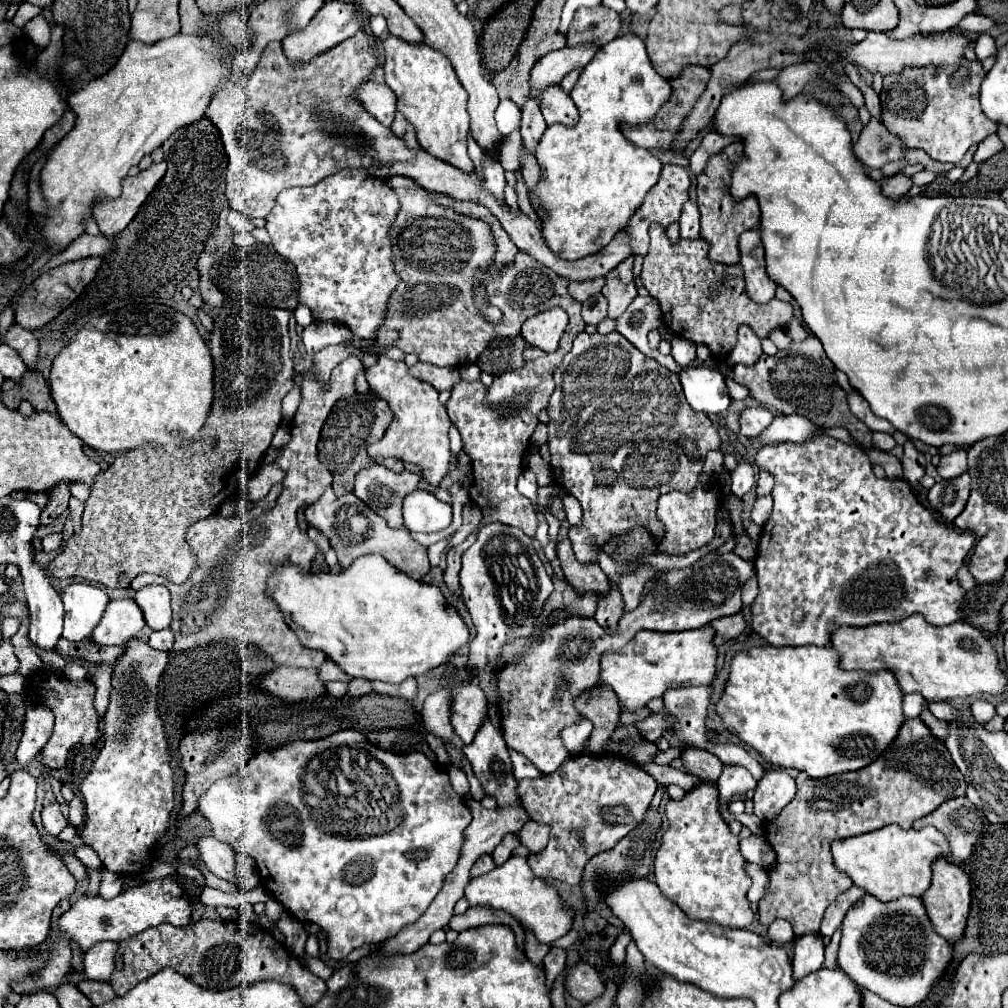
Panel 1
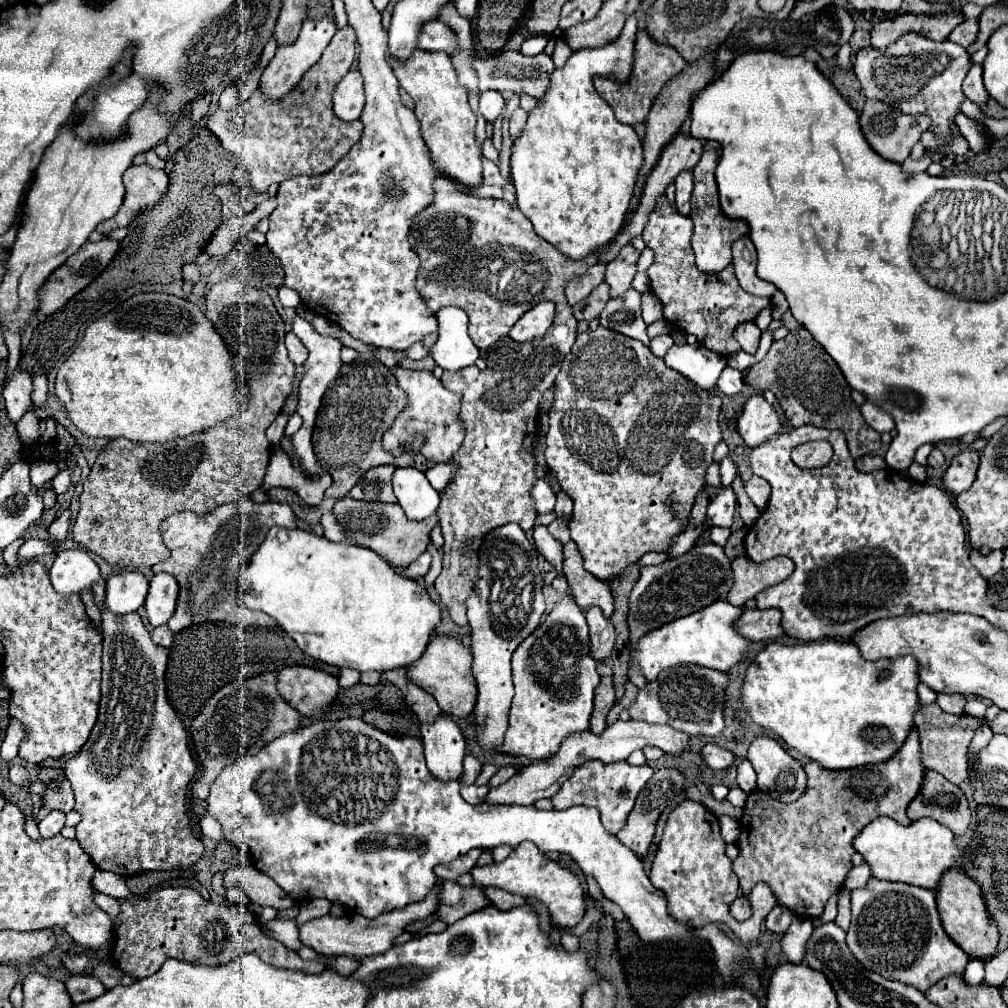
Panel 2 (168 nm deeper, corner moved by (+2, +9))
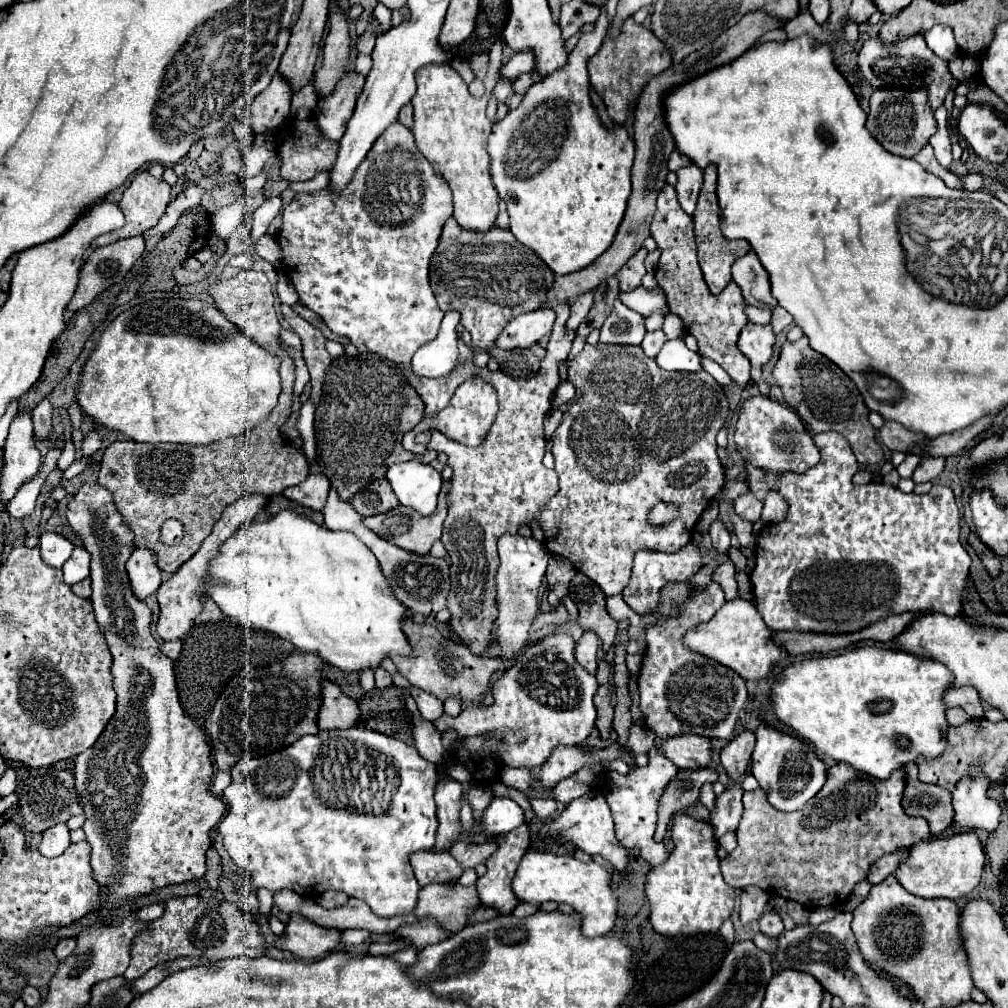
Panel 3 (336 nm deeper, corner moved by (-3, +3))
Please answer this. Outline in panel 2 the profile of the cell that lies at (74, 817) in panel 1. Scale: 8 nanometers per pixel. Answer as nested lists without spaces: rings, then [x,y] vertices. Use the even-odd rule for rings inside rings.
[[[61,782],[59,786],[51,788],[45,796],[45,804],[51,808],[51,810],[61,810],[61,812],[71,812],[73,810],[73,804],[75,804],[75,798],[73,798],[73,790],[69,784]]]

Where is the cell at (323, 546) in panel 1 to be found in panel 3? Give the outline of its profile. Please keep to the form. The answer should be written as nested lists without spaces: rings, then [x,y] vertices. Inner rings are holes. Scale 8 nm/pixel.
[[[372,352],[332,358],[322,386],[322,400],[316,408],[314,430],[320,470],[342,500],[348,502],[368,482],[384,478],[392,464],[414,458],[430,464],[436,458],[436,452],[412,454],[402,448],[402,436],[424,418],[424,408],[420,394],[396,362]]]

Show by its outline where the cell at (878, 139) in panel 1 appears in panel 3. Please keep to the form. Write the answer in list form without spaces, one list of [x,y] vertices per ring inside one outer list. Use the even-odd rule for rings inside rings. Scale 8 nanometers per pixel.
[[[920,86],[920,90],[874,90],[870,98],[870,112],[866,128],[872,132],[872,136],[892,154],[912,158],[916,152],[920,152],[930,136],[936,132],[936,120],[934,110],[928,104],[926,88]]]

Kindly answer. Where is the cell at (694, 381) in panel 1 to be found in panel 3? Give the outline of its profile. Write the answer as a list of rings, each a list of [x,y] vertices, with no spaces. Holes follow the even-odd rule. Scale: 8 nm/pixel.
[[[682,338],[666,340],[666,344],[662,346],[662,350],[656,356],[656,364],[662,370],[684,370],[684,372],[702,370],[700,354],[690,352]]]

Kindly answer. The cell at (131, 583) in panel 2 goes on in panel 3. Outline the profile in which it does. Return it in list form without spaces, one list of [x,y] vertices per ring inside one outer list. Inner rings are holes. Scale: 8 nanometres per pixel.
[[[136,548],[126,562],[130,586],[140,600],[146,600],[162,584],[160,568],[156,564],[156,554],[150,548]]]

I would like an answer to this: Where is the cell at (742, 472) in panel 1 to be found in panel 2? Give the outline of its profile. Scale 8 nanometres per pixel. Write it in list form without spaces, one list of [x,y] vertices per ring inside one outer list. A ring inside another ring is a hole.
[[[733,486],[723,488],[717,498],[711,500],[707,508],[707,524],[709,526],[731,526],[731,518],[737,508],[737,496],[733,492]]]

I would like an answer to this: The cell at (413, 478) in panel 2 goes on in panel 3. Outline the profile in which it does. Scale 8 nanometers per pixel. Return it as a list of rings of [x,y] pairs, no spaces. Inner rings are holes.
[[[418,460],[394,464],[388,470],[386,480],[402,506],[410,506],[424,516],[436,510],[442,476],[430,464]]]

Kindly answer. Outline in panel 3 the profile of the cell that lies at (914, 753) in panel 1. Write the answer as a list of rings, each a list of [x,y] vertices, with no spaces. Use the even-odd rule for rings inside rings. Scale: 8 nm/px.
[[[848,764],[832,766],[828,770],[828,780],[824,788],[812,800],[808,800],[802,810],[796,812],[780,812],[772,808],[766,800],[764,790],[760,788],[744,792],[744,816],[736,830],[738,846],[722,860],[722,876],[736,890],[744,890],[746,886],[758,886],[768,894],[784,896],[788,900],[806,904],[808,910],[842,904],[852,894],[852,888],[860,880],[866,880],[870,866],[880,856],[904,846],[912,846],[916,842],[924,842],[932,836],[924,818],[912,818],[904,814],[900,804],[902,792],[904,770],[894,770],[890,778],[878,780],[870,776],[862,778],[862,772],[852,770],[852,766]]]

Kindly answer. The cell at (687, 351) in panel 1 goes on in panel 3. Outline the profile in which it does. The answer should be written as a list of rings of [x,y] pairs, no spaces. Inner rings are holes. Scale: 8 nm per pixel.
[[[654,330],[654,332],[646,332],[646,336],[644,336],[644,340],[642,340],[640,346],[642,346],[642,350],[644,350],[646,356],[654,358],[664,342],[666,342],[666,334],[662,330]]]

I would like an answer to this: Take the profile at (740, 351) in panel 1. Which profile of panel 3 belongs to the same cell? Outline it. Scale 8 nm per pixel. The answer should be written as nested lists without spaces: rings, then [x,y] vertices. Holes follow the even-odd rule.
[[[748,322],[742,332],[740,332],[740,340],[738,340],[738,348],[744,352],[744,356],[750,360],[752,364],[752,380],[758,384],[760,392],[766,396],[766,388],[768,384],[762,380],[762,366],[772,358],[774,352],[774,342],[776,342],[776,334],[772,332],[770,324],[752,324]]]

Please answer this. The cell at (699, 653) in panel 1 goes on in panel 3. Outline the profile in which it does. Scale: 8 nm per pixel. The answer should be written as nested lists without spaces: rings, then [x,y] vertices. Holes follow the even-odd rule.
[[[734,598],[726,602],[710,622],[688,630],[688,634],[684,636],[684,644],[690,650],[696,650],[724,666],[730,666],[744,680],[760,680],[766,678],[780,660],[788,658],[788,652],[772,640],[772,634],[774,632],[766,626],[752,602]]]

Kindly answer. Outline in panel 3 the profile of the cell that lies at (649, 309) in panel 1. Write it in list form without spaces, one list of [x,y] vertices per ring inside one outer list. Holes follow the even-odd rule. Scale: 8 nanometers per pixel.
[[[618,298],[614,302],[612,314],[600,328],[602,344],[640,344],[646,334],[644,316],[624,306]]]

